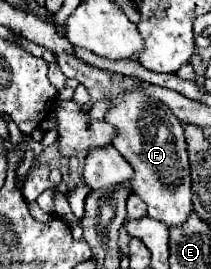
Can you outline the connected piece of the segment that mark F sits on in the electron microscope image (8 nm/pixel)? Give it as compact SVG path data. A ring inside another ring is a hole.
M142 94L112 98L112 108L104 120L118 128L114 148L134 168L132 190L146 202L148 216L170 228L182 226L192 214L192 178L180 120L168 114L164 106L156 106L150 98L142 98Z

